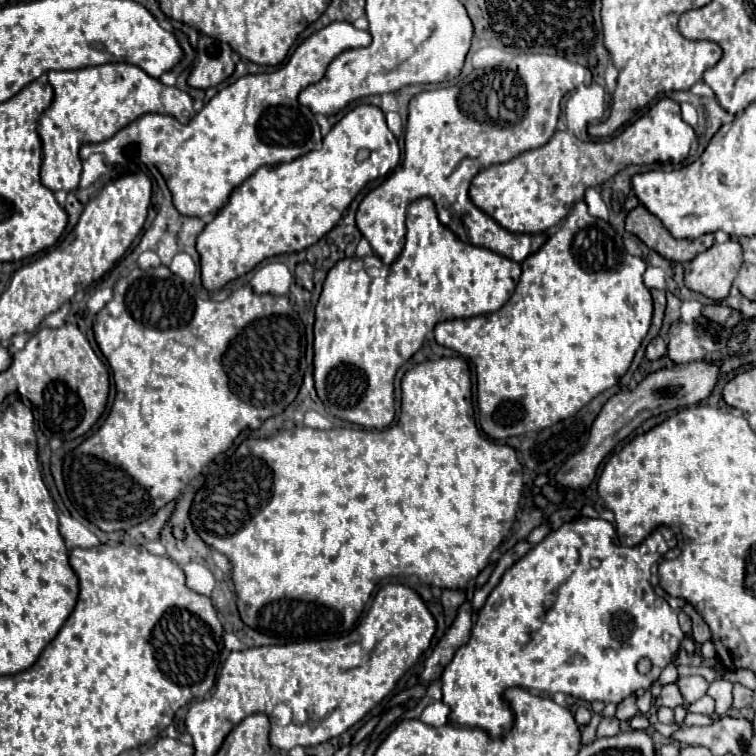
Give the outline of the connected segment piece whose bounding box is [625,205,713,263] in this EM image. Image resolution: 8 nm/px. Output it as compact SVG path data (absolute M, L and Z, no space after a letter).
M637 205L627 213L625 227L629 233L639 237L649 249L657 251L661 257L671 261L691 261L697 253L709 249L713 245L713 235L701 235L697 239L675 239L661 221L651 215L643 205Z

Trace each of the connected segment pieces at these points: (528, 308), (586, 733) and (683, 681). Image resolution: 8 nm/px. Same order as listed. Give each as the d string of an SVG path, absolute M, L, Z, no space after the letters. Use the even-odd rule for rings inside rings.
M579 201L561 229L535 255L529 255L521 263L523 273L517 289L499 311L469 319L451 319L435 327L439 345L475 363L481 429L491 439L507 439L555 425L575 415L627 373L651 325L653 299L641 277L645 267L647 263L641 257L627 251L617 231L609 223L593 219L585 201Z
M601 713L595 714L594 718L592 714L591 721L582 730L581 738L583 745L593 742L596 739L596 728L600 722L600 719L601 719Z
M689 675L689 677L679 677L677 679L681 695L685 699L685 703L695 703L697 699L701 699L707 689L709 689L709 681L701 675Z

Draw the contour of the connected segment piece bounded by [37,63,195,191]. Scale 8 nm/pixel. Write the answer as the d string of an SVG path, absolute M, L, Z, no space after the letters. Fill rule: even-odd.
M109 63L109 65L97 65L97 67L85 67L85 69L73 69L73 71L49 71L49 83L55 91L51 107L41 115L39 119L39 137L43 143L43 165L41 165L41 183L51 191L73 191L79 185L81 177L81 159L79 149L85 143L103 143L109 137L113 137L117 131L121 131L125 125L135 121L137 117L145 113L163 113L175 117L179 123L187 125L191 117L195 115L193 99L177 89L167 87L159 79L149 77L141 67L131 63Z

